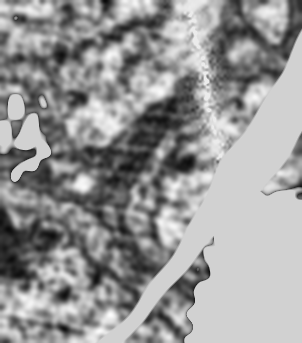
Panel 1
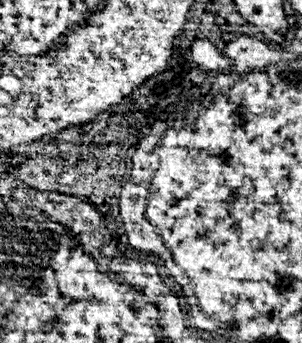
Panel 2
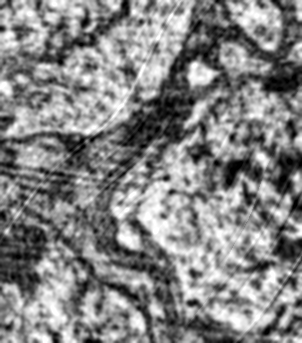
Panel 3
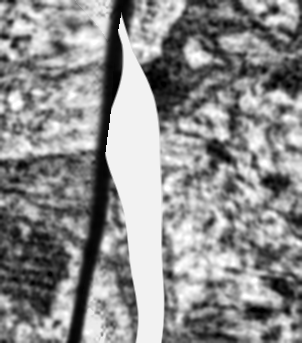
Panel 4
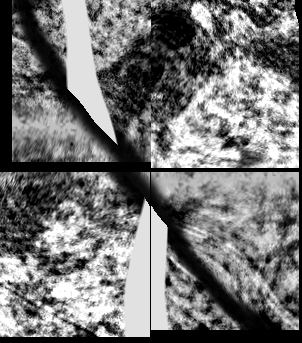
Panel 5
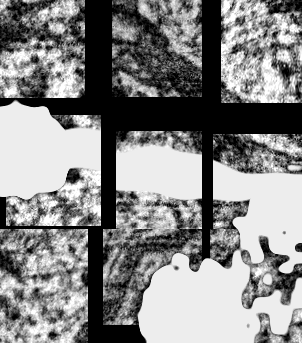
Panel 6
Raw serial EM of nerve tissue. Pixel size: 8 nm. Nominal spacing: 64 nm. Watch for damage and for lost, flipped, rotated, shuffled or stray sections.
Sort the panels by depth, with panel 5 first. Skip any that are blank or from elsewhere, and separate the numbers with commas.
5, 2, 4, 3, 6, 1

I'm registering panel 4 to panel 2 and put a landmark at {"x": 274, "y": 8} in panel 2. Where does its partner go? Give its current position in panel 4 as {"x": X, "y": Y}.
{"x": 292, "y": 8}

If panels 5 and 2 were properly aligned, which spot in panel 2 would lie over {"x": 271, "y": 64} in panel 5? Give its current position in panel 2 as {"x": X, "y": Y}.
{"x": 288, "y": 86}

